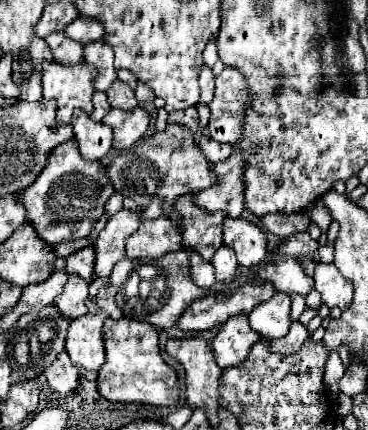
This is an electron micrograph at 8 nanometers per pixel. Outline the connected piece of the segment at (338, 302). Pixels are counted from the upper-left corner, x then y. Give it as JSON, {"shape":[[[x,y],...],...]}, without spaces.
{"shape":[[[316,262],[314,270],[314,282],[316,290],[322,296],[322,302],[326,306],[338,306],[338,308],[348,308],[352,302],[352,284],[338,272],[334,264],[324,264]]]}

